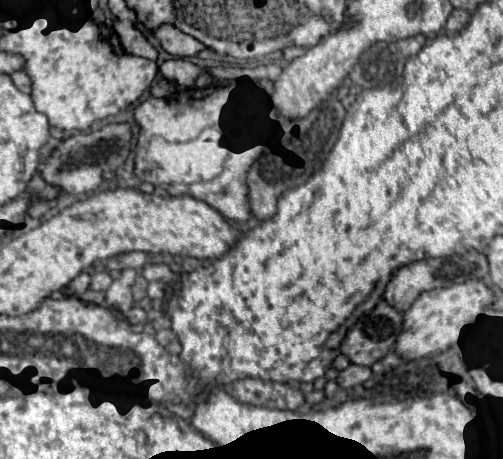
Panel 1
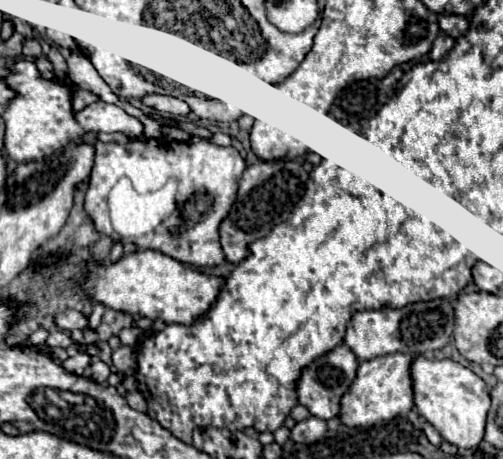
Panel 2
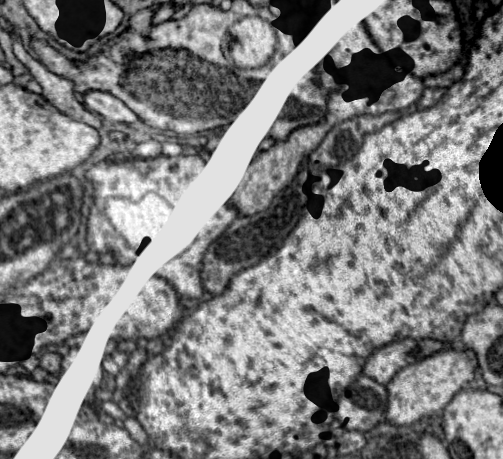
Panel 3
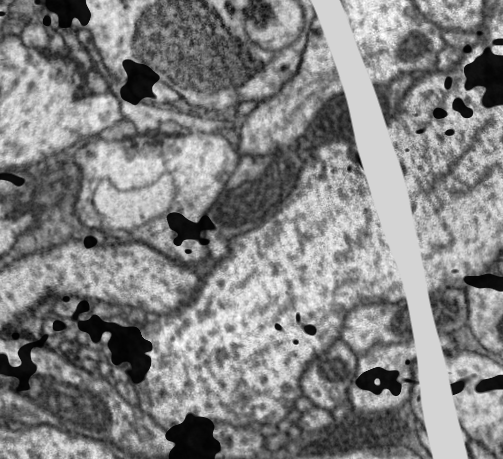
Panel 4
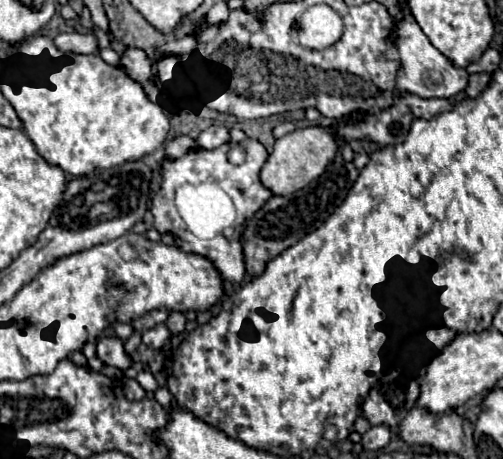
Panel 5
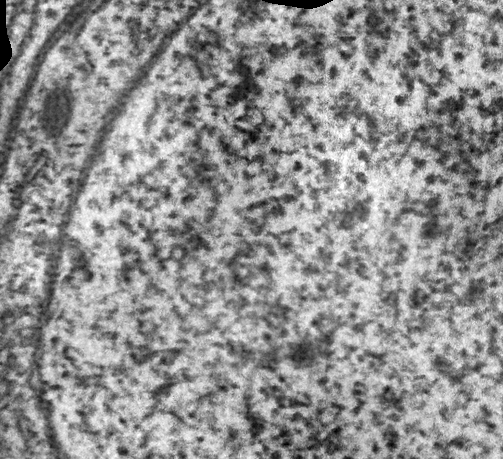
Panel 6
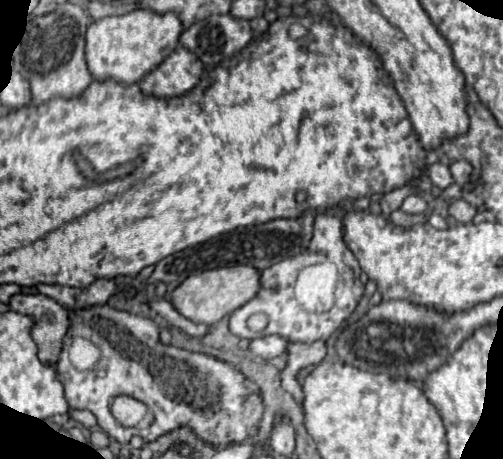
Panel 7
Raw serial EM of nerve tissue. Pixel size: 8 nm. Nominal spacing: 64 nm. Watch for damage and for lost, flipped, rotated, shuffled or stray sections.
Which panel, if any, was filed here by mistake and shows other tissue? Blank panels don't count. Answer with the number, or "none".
6

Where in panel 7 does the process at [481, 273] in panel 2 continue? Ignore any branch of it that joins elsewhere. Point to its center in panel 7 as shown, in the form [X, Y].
[16, 92]

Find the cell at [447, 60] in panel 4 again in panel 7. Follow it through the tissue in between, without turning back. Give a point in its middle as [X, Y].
[0, 293]

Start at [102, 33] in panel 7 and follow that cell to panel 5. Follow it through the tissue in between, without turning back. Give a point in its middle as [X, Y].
[474, 362]

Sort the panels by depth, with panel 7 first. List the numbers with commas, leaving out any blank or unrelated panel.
7, 5, 3, 1, 4, 2

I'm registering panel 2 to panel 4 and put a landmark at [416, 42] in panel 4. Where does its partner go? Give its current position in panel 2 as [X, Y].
[412, 33]

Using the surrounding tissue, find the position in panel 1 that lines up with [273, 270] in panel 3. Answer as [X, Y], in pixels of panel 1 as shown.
[317, 190]

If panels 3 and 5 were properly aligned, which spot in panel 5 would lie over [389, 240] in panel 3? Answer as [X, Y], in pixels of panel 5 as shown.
[437, 224]

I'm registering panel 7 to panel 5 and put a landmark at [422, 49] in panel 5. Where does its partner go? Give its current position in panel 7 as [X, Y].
[44, 345]

